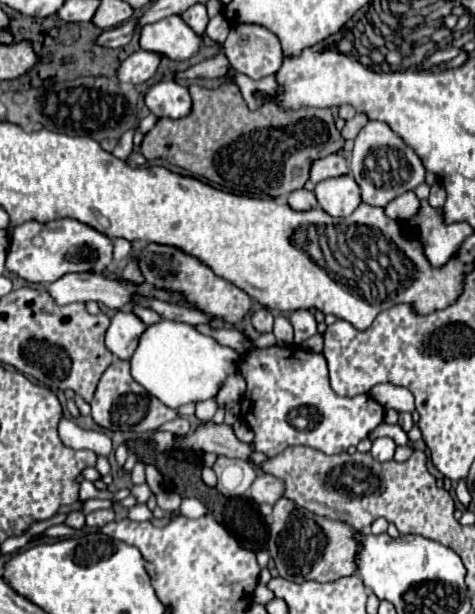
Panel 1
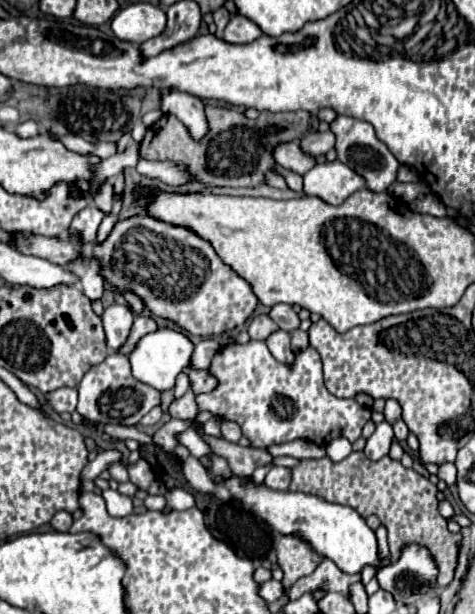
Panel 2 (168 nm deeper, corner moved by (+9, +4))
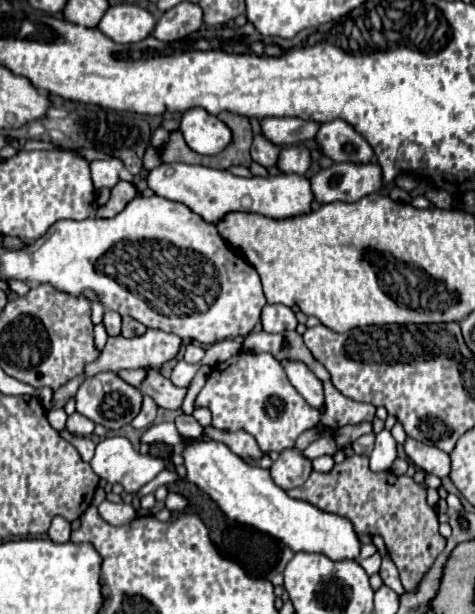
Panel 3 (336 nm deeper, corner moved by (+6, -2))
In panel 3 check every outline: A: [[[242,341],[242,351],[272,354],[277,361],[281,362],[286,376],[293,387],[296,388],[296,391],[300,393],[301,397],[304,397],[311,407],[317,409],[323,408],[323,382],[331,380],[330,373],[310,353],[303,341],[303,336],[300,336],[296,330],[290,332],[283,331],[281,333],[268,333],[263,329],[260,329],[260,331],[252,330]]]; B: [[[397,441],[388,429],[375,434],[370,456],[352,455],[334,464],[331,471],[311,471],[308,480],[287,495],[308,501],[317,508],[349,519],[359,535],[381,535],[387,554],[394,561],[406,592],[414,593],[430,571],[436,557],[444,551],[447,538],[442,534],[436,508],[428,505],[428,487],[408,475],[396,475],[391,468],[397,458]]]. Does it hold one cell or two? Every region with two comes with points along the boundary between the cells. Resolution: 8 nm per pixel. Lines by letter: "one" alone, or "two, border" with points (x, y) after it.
A: two, border (280, 361), (282, 359), (300, 360), (323, 381)
B: two, border (369, 456), (368, 466), (373, 471), (391, 470)

